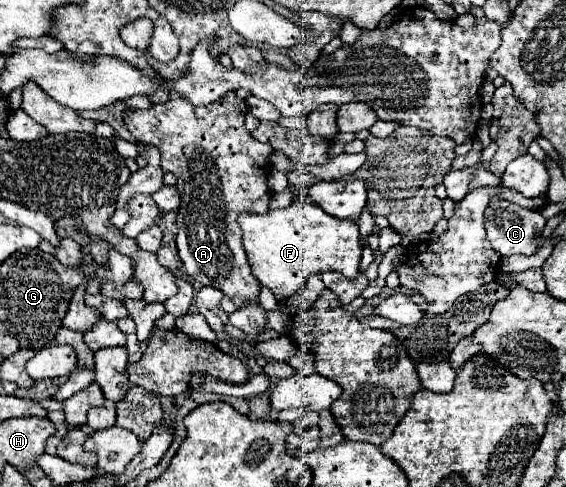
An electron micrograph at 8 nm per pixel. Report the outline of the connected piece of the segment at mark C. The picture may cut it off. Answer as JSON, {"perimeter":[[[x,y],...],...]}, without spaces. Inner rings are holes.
{"perimeter":[[[495,199],[489,205],[485,223],[487,239],[501,257],[535,253],[543,245],[539,239],[543,225],[545,219],[537,211],[523,209],[503,199]]]}

